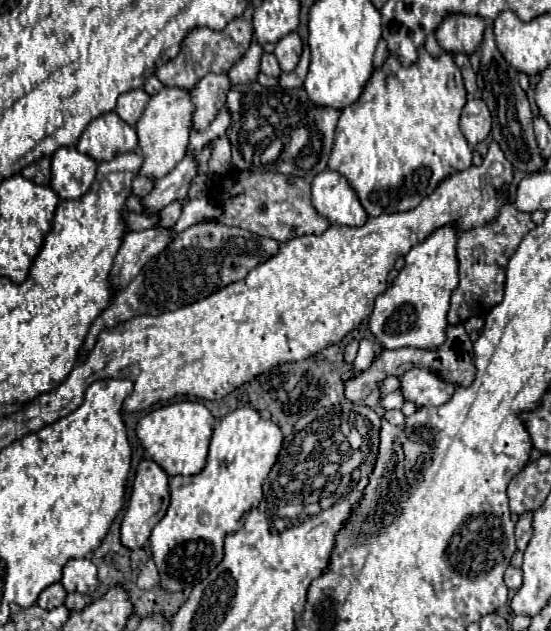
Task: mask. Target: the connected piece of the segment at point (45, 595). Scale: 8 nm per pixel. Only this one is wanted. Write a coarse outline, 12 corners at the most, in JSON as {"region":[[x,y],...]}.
{"region":[[60,583],[46,587],[36,603],[42,609],[54,609],[64,603]]}

